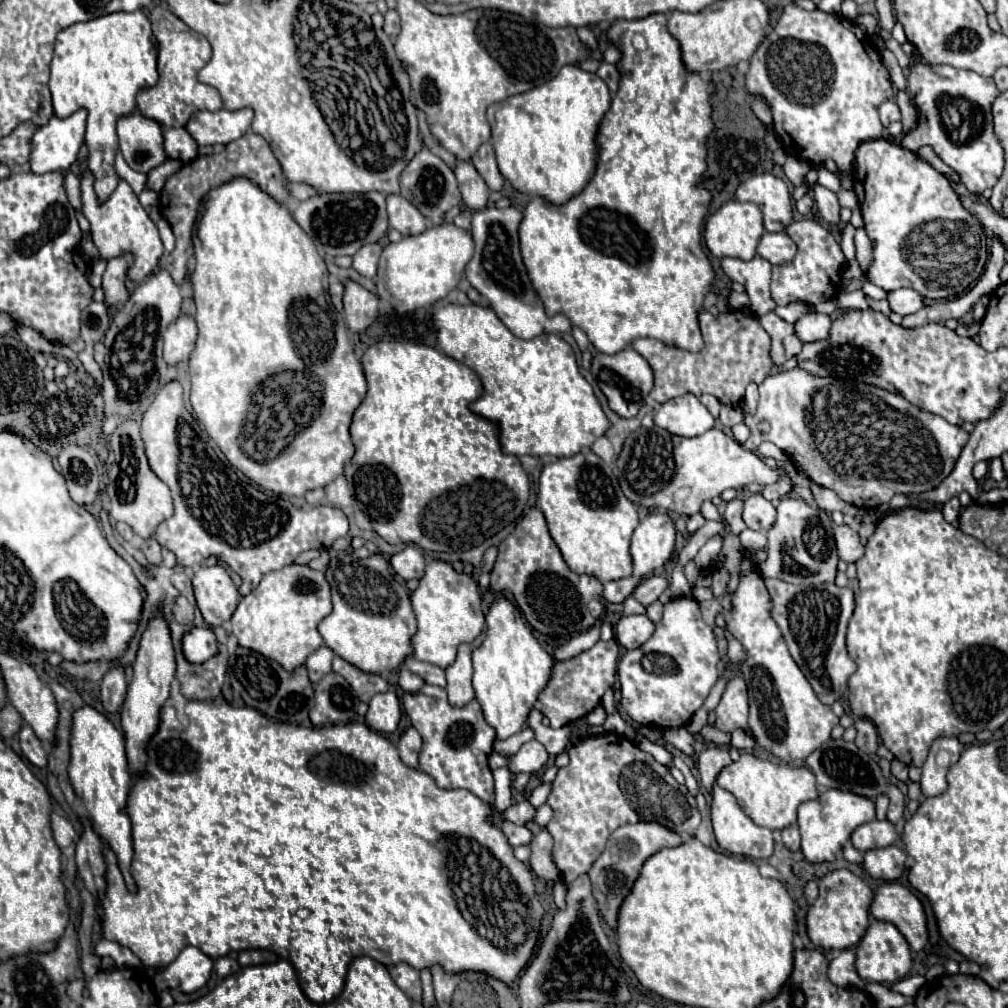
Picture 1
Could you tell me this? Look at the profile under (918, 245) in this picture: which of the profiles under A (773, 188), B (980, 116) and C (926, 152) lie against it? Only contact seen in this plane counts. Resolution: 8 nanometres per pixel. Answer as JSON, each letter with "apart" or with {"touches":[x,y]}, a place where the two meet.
{"A":"apart","B":{"touches":[906,148]},"C":{"touches":[933,166]}}

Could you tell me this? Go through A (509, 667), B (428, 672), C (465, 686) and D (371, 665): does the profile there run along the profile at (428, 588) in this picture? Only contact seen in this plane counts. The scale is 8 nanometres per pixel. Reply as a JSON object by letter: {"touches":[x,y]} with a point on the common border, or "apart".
{"A":{"touches":[484,622]},"B":{"touches":[428,662]},"C":{"touches":[459,645]},"D":{"touches":[415,620]}}

